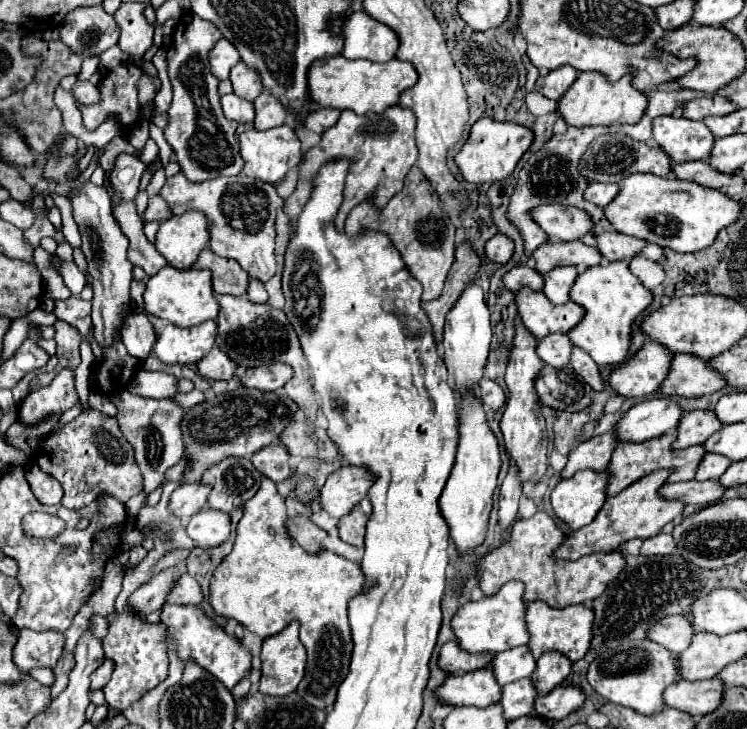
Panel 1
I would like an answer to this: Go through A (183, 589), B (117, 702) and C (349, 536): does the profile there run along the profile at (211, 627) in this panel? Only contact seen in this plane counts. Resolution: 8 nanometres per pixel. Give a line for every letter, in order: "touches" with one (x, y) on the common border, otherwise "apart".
A: touches (182, 604)
B: touches (166, 632)
C: apart

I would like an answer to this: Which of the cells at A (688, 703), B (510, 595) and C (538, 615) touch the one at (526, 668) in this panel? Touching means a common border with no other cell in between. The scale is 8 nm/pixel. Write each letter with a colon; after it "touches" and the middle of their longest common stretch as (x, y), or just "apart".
A: apart
B: touches (510, 648)
C: touches (530, 652)

